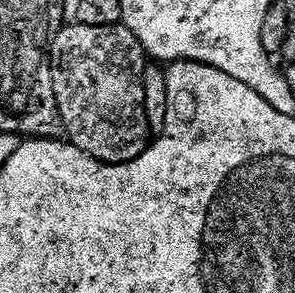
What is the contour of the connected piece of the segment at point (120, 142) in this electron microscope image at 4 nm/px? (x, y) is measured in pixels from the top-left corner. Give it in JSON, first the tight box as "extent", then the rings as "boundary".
{"extent":[48,23,146,165],"boundary":[[[69,23],[66,29],[56,30],[48,46],[60,128],[65,128],[70,143],[94,157],[94,162],[122,165],[146,152],[141,57],[143,50],[136,35],[121,23],[107,27]]]}

